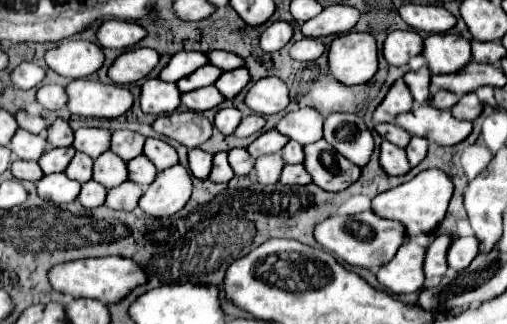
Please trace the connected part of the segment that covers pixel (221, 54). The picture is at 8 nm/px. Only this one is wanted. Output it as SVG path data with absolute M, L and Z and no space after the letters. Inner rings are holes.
M207 51L207 59L209 59L211 65L215 65L215 67L219 67L223 71L243 67L243 59L233 55L233 53L227 53L227 51Z

